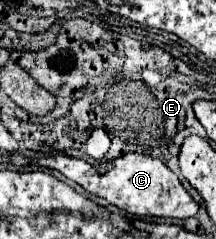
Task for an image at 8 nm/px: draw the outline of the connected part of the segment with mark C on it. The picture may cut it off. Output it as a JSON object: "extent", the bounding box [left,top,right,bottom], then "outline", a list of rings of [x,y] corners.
{"extent":[44,153,198,219],"outline":[[[126,153],[118,159],[106,161],[104,169],[94,167],[82,159],[56,155],[46,157],[44,167],[56,169],[62,175],[66,175],[70,181],[82,185],[88,193],[98,195],[106,199],[108,203],[116,205],[118,209],[136,215],[136,217],[170,217],[170,219],[186,219],[194,217],[198,213],[198,203],[190,197],[190,193],[184,189],[180,179],[164,165],[162,159],[150,157],[144,153]]]}

